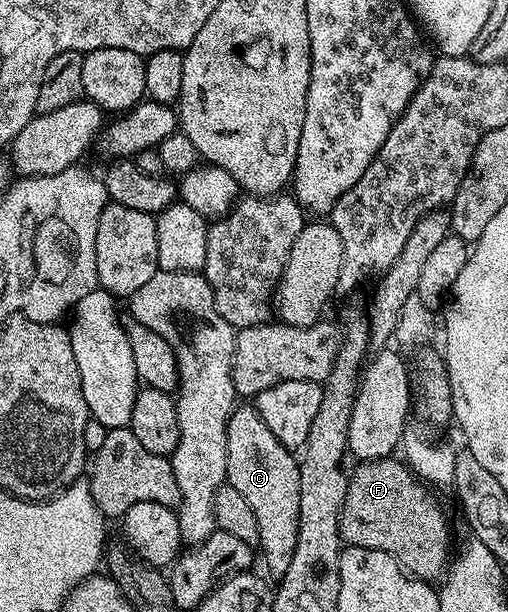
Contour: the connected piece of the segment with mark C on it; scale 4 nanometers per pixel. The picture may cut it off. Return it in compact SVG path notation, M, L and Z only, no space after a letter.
M252 405L235 406L234 412L230 414L226 432L228 433L226 483L232 489L236 489L236 493L241 493L244 501L248 501L252 514L256 517L257 546L260 548L260 559L266 562L267 569L274 574L274 577L280 577L284 573L288 573L288 565L292 565L292 553L296 553L296 537L300 521L299 460L291 448L280 445L280 441L276 441L272 429L268 429L268 425L264 425L260 413Z

